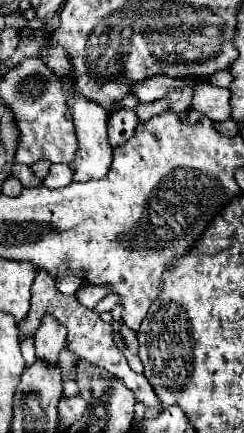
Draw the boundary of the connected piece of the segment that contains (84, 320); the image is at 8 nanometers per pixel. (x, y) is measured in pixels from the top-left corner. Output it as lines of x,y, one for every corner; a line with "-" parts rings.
39,270
37,278
35,278
35,282
33,282
31,294
33,294
33,298
31,298
31,310
29,310
27,318
25,318
23,322
19,322
21,338
25,338
25,334
33,336
33,334
37,332
37,326
41,324
41,318
43,318
47,312
53,314
53,316
55,316
63,326
67,326
67,330
69,330
69,334
67,334
69,352
73,352
73,354
79,356
79,358
87,358
91,364
95,364
95,366
107,370
111,376
119,378
119,380
135,394
137,402
143,402
145,406
151,406
151,408
157,408
157,410
163,410
163,406
161,406
159,398
155,396
155,392
153,392
151,384
147,382
147,378
145,378
143,374
135,374
135,372
129,368
125,356
119,354
117,346
113,344
113,328
111,328
111,324
103,322
103,320
99,318
99,314
95,314
93,310
81,306
81,304
75,300
75,296
65,296
65,294
61,294
61,292
55,288
55,280
51,278
51,274
45,274
45,270

